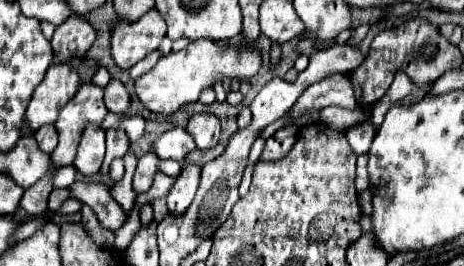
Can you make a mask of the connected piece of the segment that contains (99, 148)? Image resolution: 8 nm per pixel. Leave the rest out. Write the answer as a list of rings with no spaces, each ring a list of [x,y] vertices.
[[[87,125],[83,131],[83,139],[77,149],[77,157],[73,165],[85,175],[91,177],[101,169],[105,157],[105,129]]]

